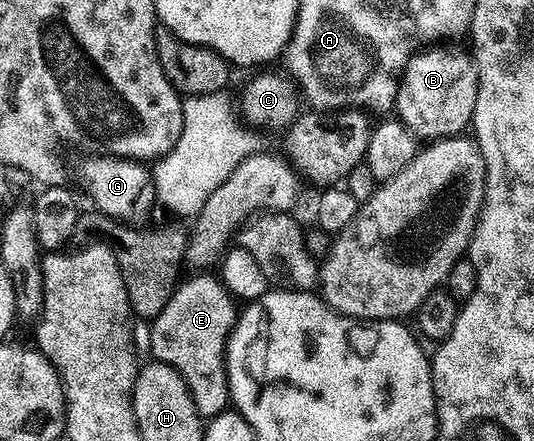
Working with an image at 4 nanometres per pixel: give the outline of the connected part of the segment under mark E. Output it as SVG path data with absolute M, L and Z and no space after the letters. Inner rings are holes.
M193 272L190 278L178 281L171 300L167 300L167 308L159 312L159 316L152 319L153 331L149 334L149 346L153 349L152 357L156 361L174 366L187 380L187 388L195 400L195 408L201 413L202 419L208 420L224 410L230 409L228 368L225 366L225 349L229 344L229 334L237 323L238 307L235 299L225 288L225 283L213 272Z

